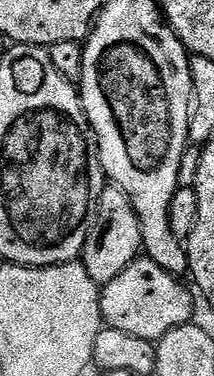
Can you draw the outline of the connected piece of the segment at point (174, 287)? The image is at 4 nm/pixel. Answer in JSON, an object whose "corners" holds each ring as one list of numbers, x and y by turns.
{"corners":[[134,259,113,281,102,284,99,304,104,324,121,329,121,333,133,333,133,337,163,339,165,333,192,322,194,317,195,295,183,282,180,276,165,273,152,259]]}

